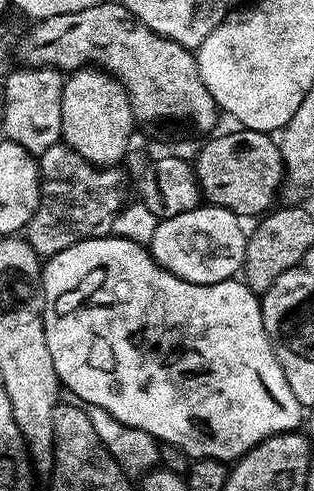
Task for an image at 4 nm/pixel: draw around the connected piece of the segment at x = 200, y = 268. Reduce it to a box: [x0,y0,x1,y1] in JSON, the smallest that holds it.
[147,206,247,284]

